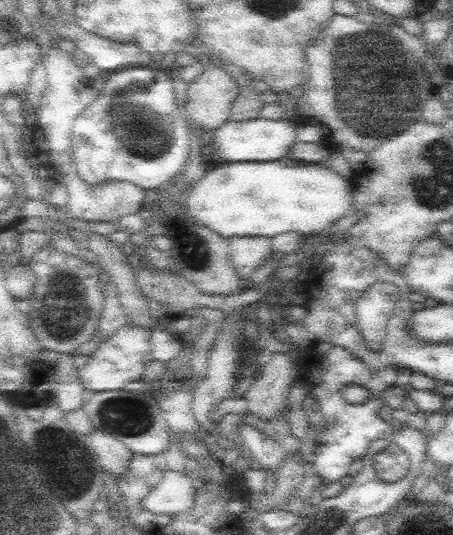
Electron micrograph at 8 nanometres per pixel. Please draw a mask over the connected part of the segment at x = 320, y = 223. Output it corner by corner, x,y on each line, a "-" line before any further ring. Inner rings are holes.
283,157
277,159
277,161
271,161
271,163
223,163
221,167
207,171
207,173
203,175
203,179
199,179
198,182
195,183
195,186
189,190
189,194
185,196
185,207
187,207
189,215
195,219
198,225
215,231
218,235
221,235
227,240
237,237
267,237
272,239
277,235
287,232
297,232
304,235
305,238
308,238
320,234
323,230
327,230
327,228
331,228
338,219
350,214
351,204
353,204
353,193
355,193
355,189
353,189
351,185
351,181
345,180
338,175
326,162
319,164
310,162
301,163
296,160
293,161
291,157

